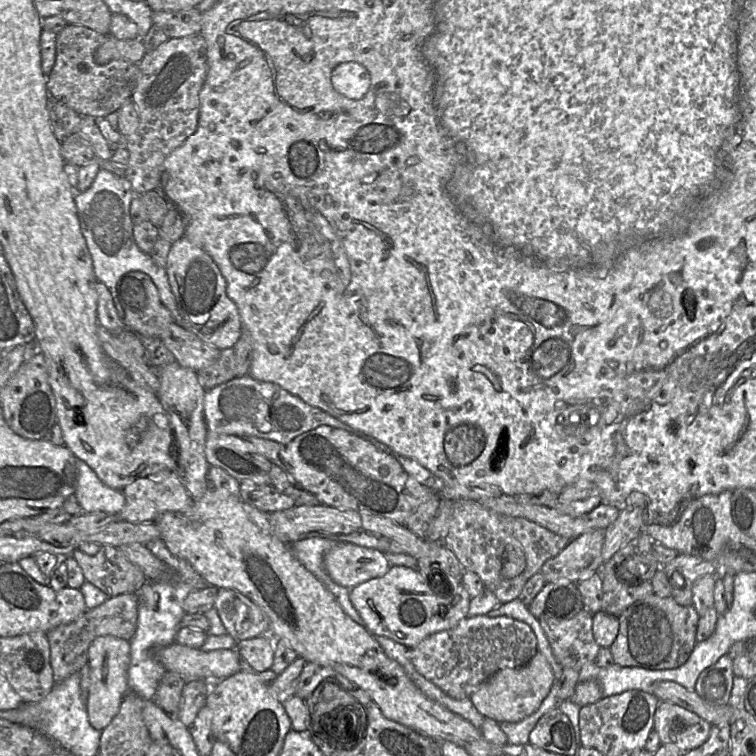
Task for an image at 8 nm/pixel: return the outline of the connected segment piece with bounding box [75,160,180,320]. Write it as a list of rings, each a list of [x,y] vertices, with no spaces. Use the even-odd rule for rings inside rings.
[[[100,161],[100,169],[97,176],[88,190],[75,193],[75,204],[80,221],[81,232],[85,238],[87,247],[92,256],[93,269],[98,281],[104,283],[110,291],[116,309],[121,319],[124,317],[124,310],[117,294],[117,283],[127,273],[141,271],[147,274],[156,285],[162,303],[171,312],[174,320],[180,319],[175,296],[172,292],[167,271],[165,267],[158,266],[150,254],[144,253],[136,244],[133,235],[133,223],[130,216],[130,205],[134,199],[134,192],[131,183],[124,175],[125,169],[117,169],[112,161]]]

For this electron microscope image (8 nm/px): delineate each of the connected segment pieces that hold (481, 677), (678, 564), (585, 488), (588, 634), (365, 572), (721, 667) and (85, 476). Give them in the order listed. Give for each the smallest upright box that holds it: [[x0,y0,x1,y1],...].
[[408,615,538,700],[661,554,717,588],[557,481,601,517],[538,610,600,671],[324,542,391,589],[694,654,734,706],[74,458,125,514]]

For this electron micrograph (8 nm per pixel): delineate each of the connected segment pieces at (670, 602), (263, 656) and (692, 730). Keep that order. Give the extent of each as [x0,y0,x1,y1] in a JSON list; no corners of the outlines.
[[609,594,700,670],[235,635,275,673],[653,702,711,753]]

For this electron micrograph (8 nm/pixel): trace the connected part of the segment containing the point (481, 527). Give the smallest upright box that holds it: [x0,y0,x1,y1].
[442,499,570,604]

